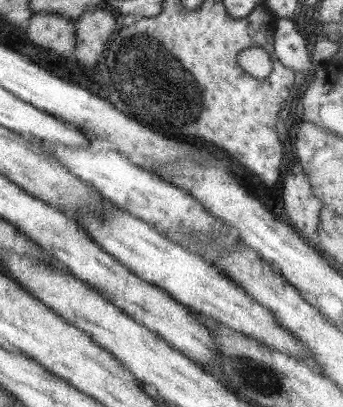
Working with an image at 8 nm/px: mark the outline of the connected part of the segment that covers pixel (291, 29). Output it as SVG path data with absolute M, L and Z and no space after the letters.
M292 18L277 20L274 43L273 56L275 60L296 73L300 81L303 78L308 80L315 66L308 56L306 41L296 31L296 25L294 25Z

